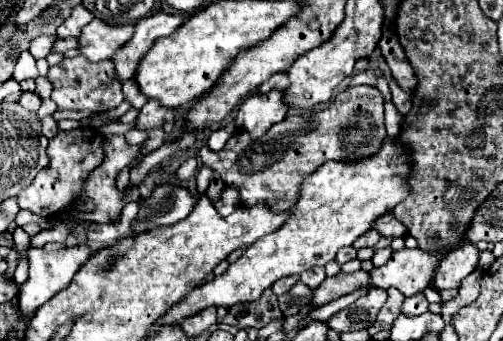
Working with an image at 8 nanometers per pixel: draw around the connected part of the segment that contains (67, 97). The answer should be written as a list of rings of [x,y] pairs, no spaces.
[[[86,56],[66,58],[62,64],[52,66],[48,72],[48,80],[54,86],[52,100],[58,104],[60,110],[92,110],[92,112],[106,112],[116,108],[122,100],[122,84],[114,74],[114,62],[90,62]]]

